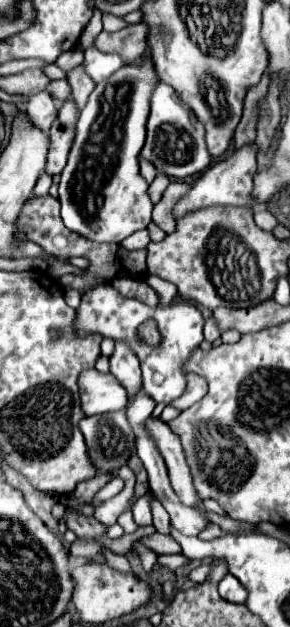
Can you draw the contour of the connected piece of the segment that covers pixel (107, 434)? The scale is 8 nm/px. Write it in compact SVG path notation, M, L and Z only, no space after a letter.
M125 410L109 416L83 418L79 428L99 472L117 472L135 450L133 432L125 424Z

